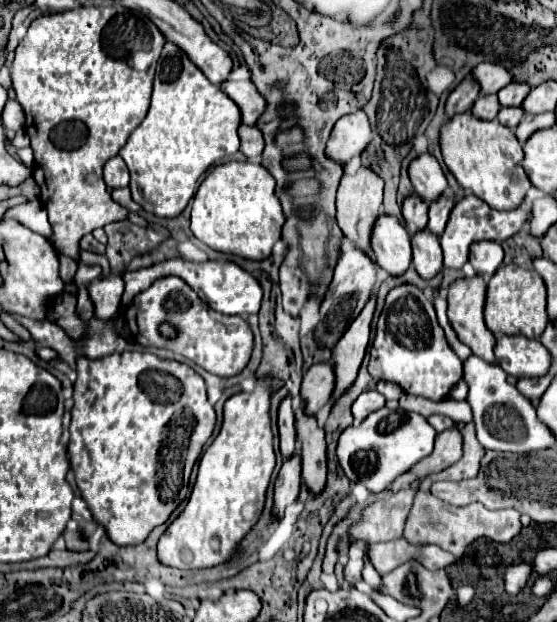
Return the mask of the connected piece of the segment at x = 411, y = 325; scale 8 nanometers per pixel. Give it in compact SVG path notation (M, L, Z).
M413 284L395 286L387 298L377 322L375 340L371 344L369 374L375 380L395 382L407 394L441 402L463 378L463 362L445 340L443 328L437 324L433 302Z

